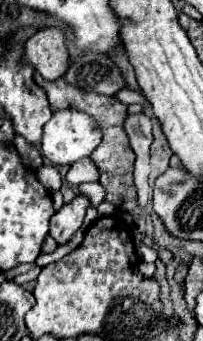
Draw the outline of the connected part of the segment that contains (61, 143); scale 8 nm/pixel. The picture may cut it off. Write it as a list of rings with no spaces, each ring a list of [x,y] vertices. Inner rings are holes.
[[[56,110],[44,124],[42,154],[52,164],[74,164],[90,156],[102,140],[96,120],[82,110]]]

